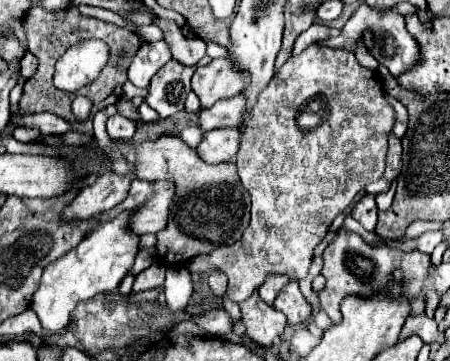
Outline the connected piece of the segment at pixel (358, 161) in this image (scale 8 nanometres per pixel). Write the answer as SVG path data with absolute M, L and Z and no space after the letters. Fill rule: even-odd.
M310 46L306 48L302 54L298 56L290 56L284 66L280 68L280 72L270 80L270 84L260 92L258 96L258 102L256 106L252 108L252 114L250 114L250 120L242 132L242 140L240 140L240 150L238 150L238 160L236 160L236 166L238 166L238 174L240 174L240 180L242 180L242 186L250 192L252 196L252 220L250 220L250 226L244 230L244 238L230 244L230 246L224 246L224 248L218 248L216 252L208 254L208 256L196 256L187 263L187 268L191 273L202 273L206 270L221 270L228 276L228 290L226 290L226 296L234 302L242 302L246 300L254 290L260 288L260 284L264 282L264 278L268 274L288 274L290 278L304 278L308 274L308 268L310 268L310 262L312 262L312 250L316 248L316 244L326 236L326 230L328 230L328 224L338 216L342 214L354 200L354 196L364 190L366 184L370 182L376 182L378 178L382 178L384 174L384 158L386 158L386 148L388 148L388 134L392 132L392 124L394 124L394 110L392 106L384 100L382 96L382 82L380 82L380 76L378 72L374 70L368 70L368 68L362 68L356 60L356 56L348 50L336 50L336 48L326 48L326 46ZM302 112L310 112L310 114L316 114L318 120L316 124L310 128L302 128L298 124L298 116Z

